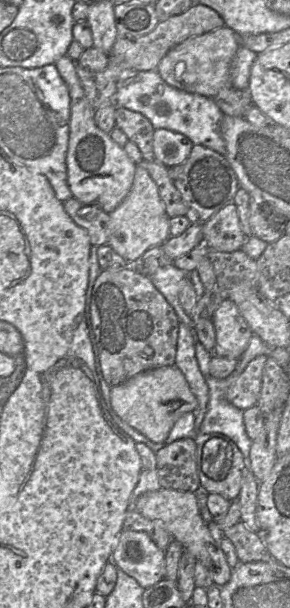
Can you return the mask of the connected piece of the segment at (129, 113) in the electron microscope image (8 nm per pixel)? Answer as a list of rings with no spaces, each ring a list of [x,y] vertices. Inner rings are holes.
[[[117,107],[115,126],[126,134],[128,140],[138,146],[144,160],[154,160],[153,133],[155,128],[148,118],[125,107]]]

